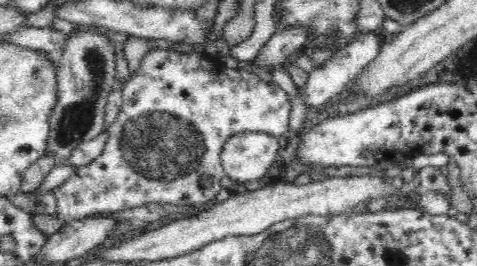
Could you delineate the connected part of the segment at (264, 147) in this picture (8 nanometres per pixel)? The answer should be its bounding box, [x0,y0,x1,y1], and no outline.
[221,132,279,182]

